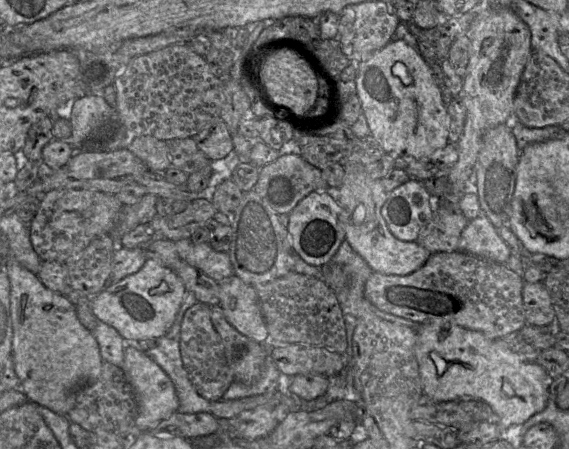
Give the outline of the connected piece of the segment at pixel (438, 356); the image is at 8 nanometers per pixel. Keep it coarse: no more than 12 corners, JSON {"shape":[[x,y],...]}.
{"shape":[[417,327],[424,394],[488,404],[501,429],[546,407],[551,378],[503,339]]}

